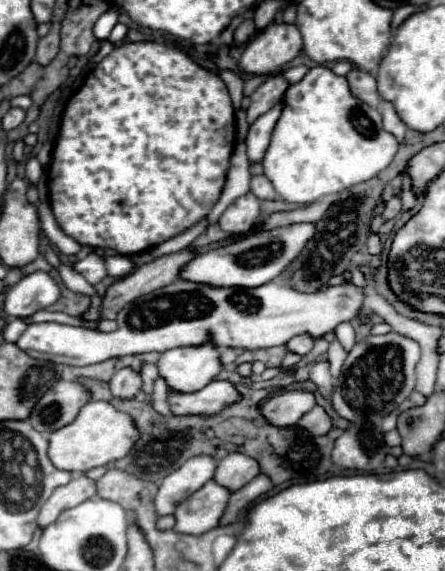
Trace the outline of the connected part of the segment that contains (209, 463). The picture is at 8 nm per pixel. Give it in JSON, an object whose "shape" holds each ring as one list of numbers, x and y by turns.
{"shape":[[196,456,184,462,178,470,168,474,154,498,156,514,158,516,168,516,174,514,176,504,186,500,190,494,200,490,208,480,214,476,216,462,210,456]]}

